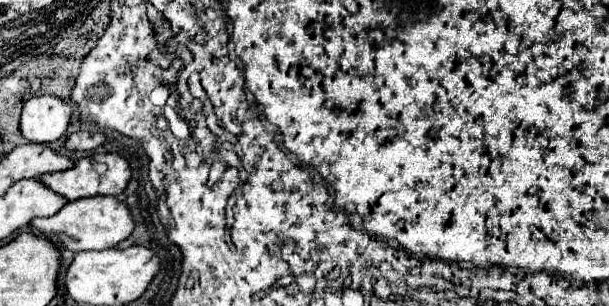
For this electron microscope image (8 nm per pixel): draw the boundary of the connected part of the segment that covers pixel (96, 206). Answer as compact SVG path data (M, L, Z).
M97 195L97 197L65 203L53 217L33 219L29 223L29 227L47 239L51 239L51 235L59 237L63 233L63 243L69 241L69 251L79 253L79 251L87 251L87 249L115 247L119 241L123 241L131 235L133 219L131 219L131 213L129 213L127 205L123 203L123 199L109 197L109 195Z

